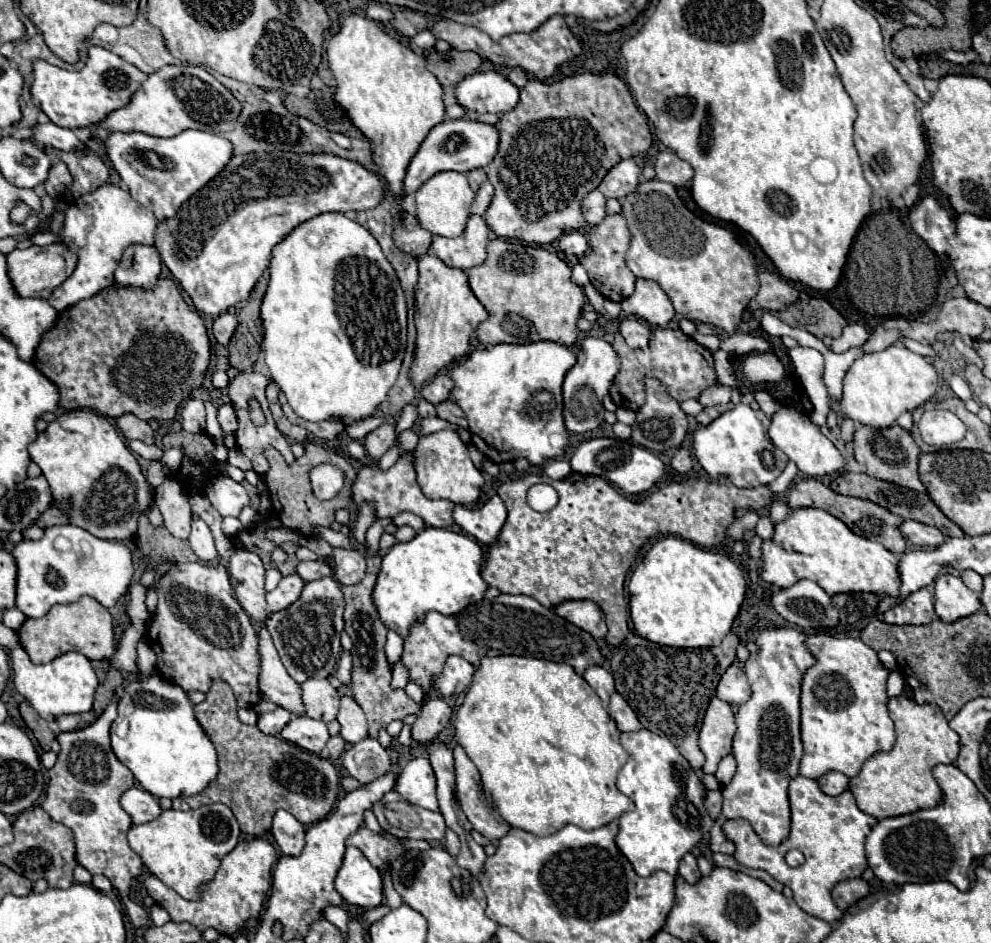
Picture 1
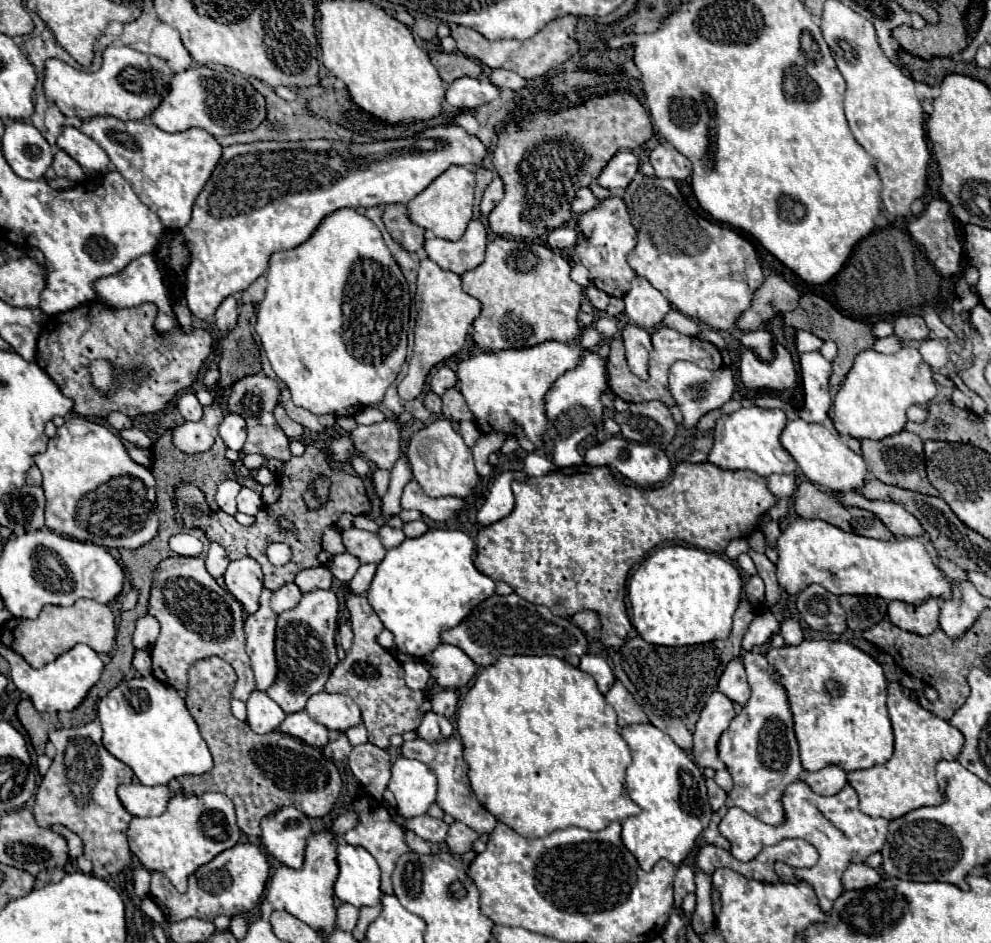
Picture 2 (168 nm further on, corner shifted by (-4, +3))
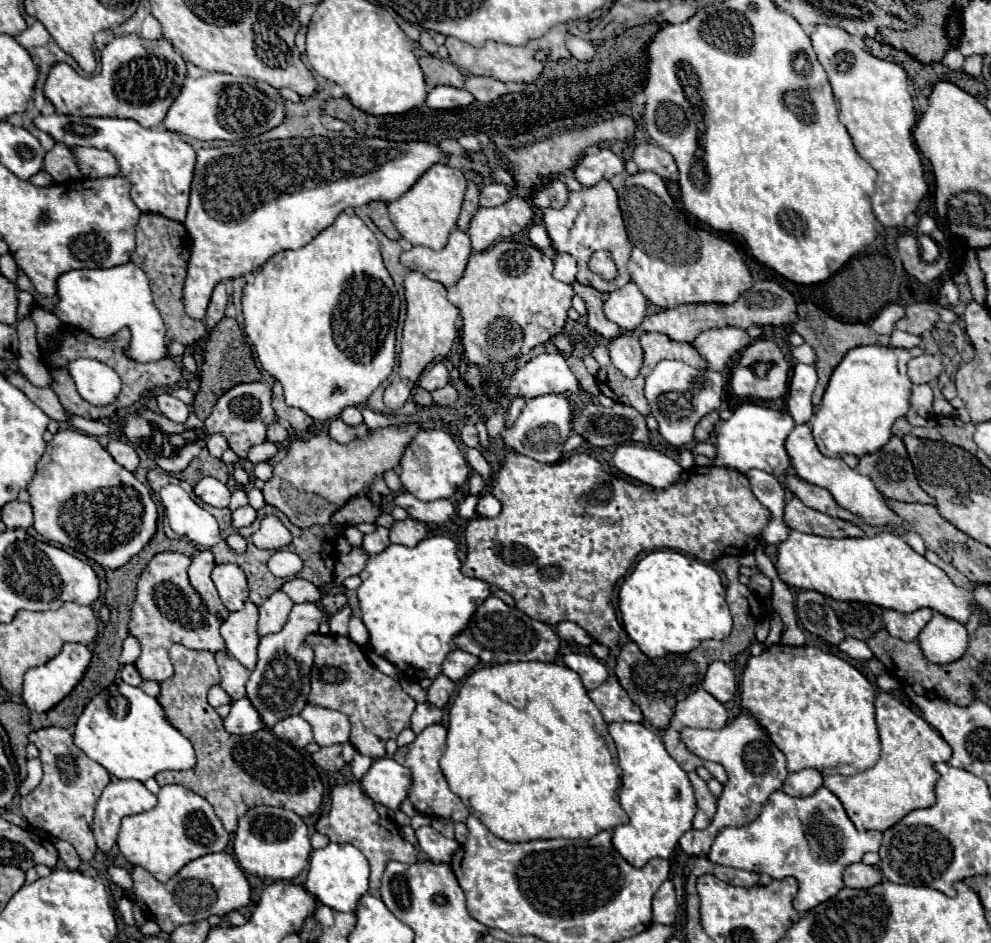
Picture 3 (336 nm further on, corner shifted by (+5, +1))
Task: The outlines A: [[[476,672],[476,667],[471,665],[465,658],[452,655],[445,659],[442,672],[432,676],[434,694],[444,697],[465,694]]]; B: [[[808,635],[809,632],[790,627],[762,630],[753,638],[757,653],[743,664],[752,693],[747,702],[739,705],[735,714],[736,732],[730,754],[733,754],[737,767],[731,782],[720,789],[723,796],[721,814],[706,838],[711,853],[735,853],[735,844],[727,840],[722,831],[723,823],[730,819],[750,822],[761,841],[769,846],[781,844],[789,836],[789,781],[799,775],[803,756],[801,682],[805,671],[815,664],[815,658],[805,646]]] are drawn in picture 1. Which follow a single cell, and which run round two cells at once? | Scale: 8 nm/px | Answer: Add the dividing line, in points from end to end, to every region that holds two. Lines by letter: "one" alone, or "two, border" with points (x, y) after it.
A: one
B: one

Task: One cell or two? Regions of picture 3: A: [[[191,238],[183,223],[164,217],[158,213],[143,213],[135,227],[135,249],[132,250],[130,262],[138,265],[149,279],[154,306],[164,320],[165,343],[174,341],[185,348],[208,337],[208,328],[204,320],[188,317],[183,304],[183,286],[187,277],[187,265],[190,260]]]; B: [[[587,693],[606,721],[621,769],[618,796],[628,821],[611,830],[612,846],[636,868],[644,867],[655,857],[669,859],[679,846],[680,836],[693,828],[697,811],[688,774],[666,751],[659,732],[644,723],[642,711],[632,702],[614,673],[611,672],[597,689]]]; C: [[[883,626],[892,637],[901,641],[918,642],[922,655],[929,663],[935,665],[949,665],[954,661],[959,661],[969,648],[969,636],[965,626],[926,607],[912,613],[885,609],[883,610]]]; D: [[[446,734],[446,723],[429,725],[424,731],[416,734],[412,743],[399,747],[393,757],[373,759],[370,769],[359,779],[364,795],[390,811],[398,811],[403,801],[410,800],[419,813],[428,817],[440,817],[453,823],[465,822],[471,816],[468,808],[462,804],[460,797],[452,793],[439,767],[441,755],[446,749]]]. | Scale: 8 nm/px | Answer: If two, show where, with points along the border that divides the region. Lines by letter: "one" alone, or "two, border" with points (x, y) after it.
A: one
B: two, border (643, 722), (623, 720), (607, 724)
C: two, border (935, 612), (921, 628), (915, 637), (915, 641)
D: two, border (393, 757), (411, 775), (407, 788), (407, 799)

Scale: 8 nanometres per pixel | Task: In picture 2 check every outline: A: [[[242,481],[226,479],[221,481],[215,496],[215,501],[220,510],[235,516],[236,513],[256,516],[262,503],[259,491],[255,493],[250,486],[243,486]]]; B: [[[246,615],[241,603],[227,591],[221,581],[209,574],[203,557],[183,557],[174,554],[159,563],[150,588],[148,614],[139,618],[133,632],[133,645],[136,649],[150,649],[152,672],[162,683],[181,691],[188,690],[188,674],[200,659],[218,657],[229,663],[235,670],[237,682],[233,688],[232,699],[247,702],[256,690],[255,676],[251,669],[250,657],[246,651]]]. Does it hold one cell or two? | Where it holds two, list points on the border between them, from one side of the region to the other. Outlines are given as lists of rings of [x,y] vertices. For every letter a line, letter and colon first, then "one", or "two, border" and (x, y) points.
A: two, border (242, 485), (235, 499), (238, 511)
B: two, border (148, 614), (152, 614), (159, 623), (158, 635), (149, 648)

